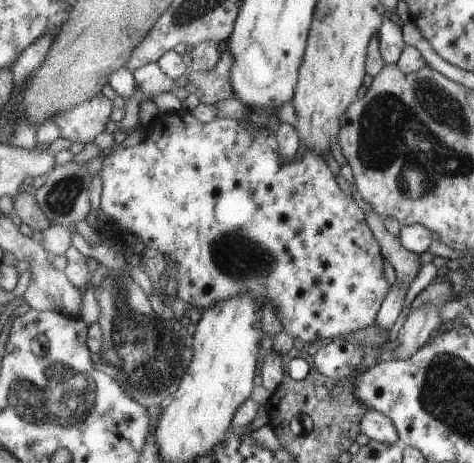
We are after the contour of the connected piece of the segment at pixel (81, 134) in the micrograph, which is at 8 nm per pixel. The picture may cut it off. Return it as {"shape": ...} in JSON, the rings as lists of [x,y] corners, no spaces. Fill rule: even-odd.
{"shape":[[[99,92],[91,101],[76,105],[70,111],[62,111],[53,122],[60,128],[61,137],[88,144],[103,134],[111,110],[112,103]]]}

